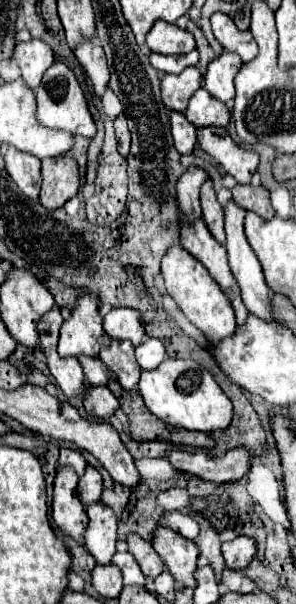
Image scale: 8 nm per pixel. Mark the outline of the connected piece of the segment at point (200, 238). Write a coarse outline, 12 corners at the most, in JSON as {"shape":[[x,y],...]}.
{"shape":[[180,224],[182,246],[200,260],[230,300],[236,324],[250,316],[228,254],[208,228]]}

